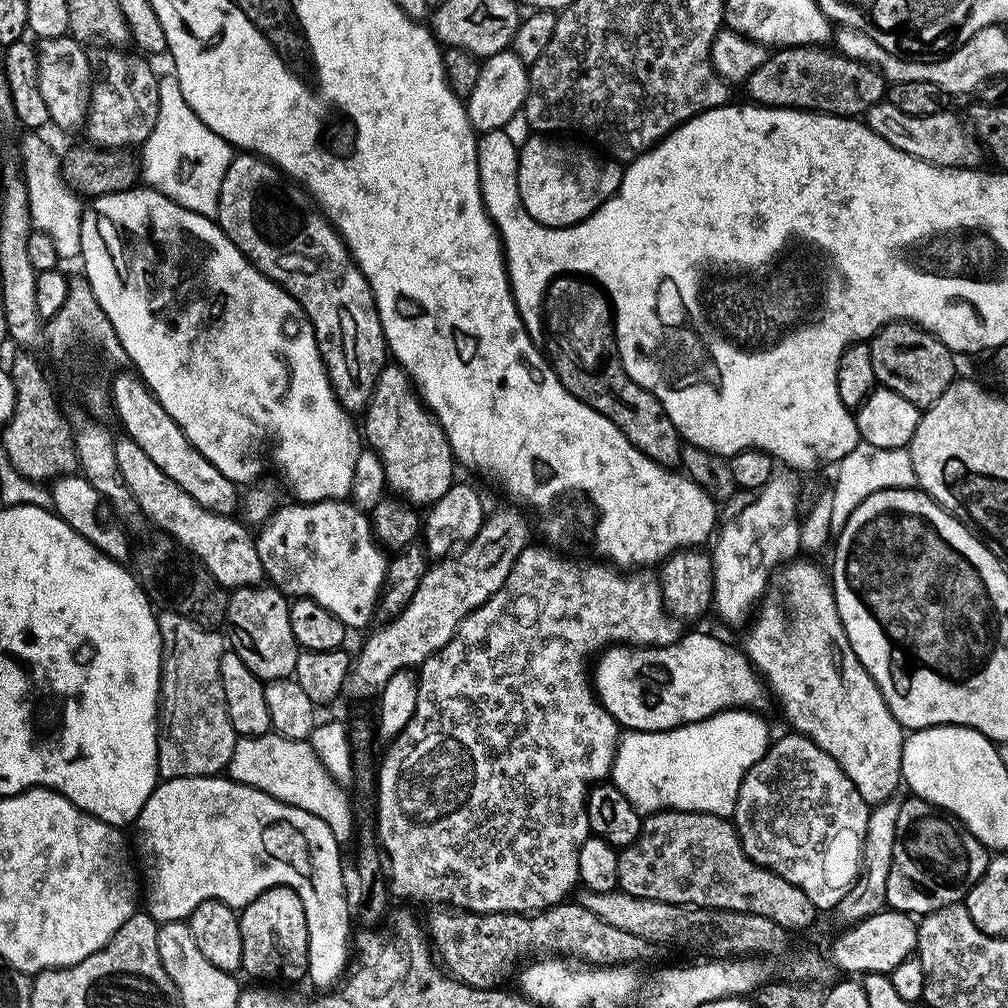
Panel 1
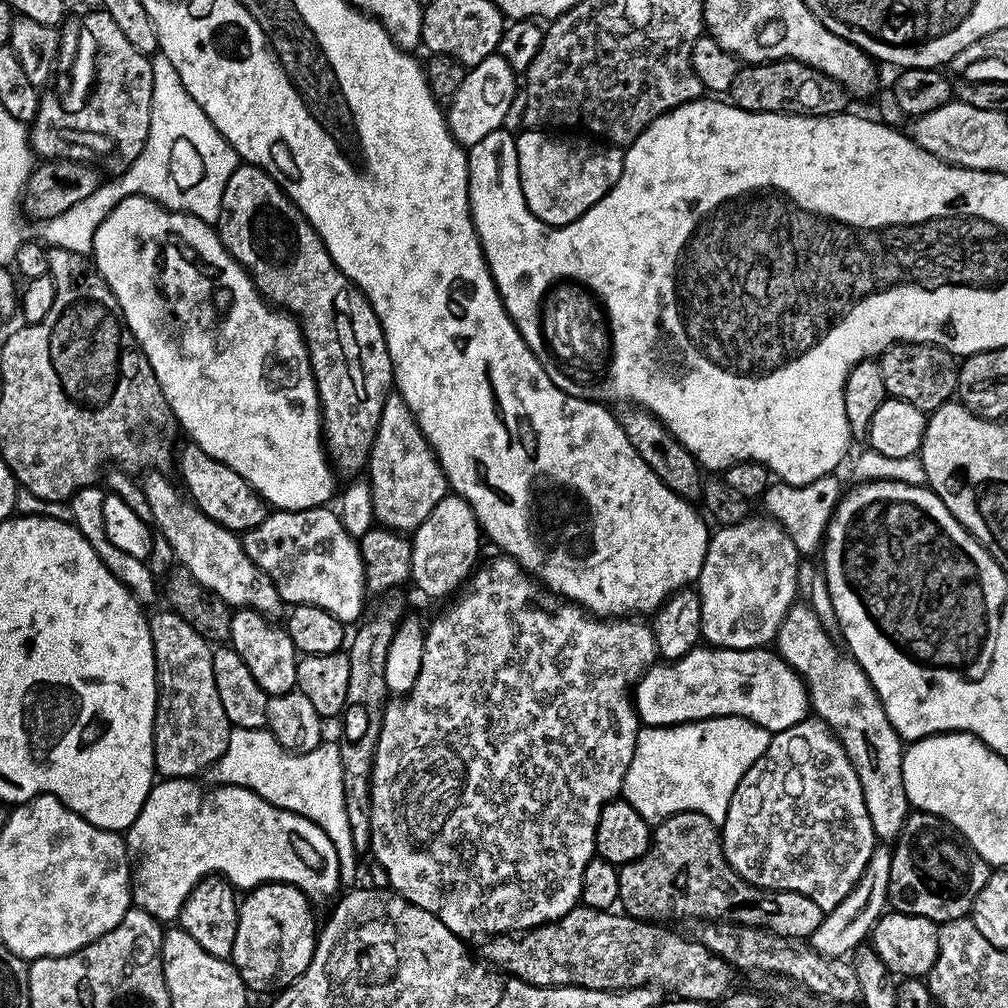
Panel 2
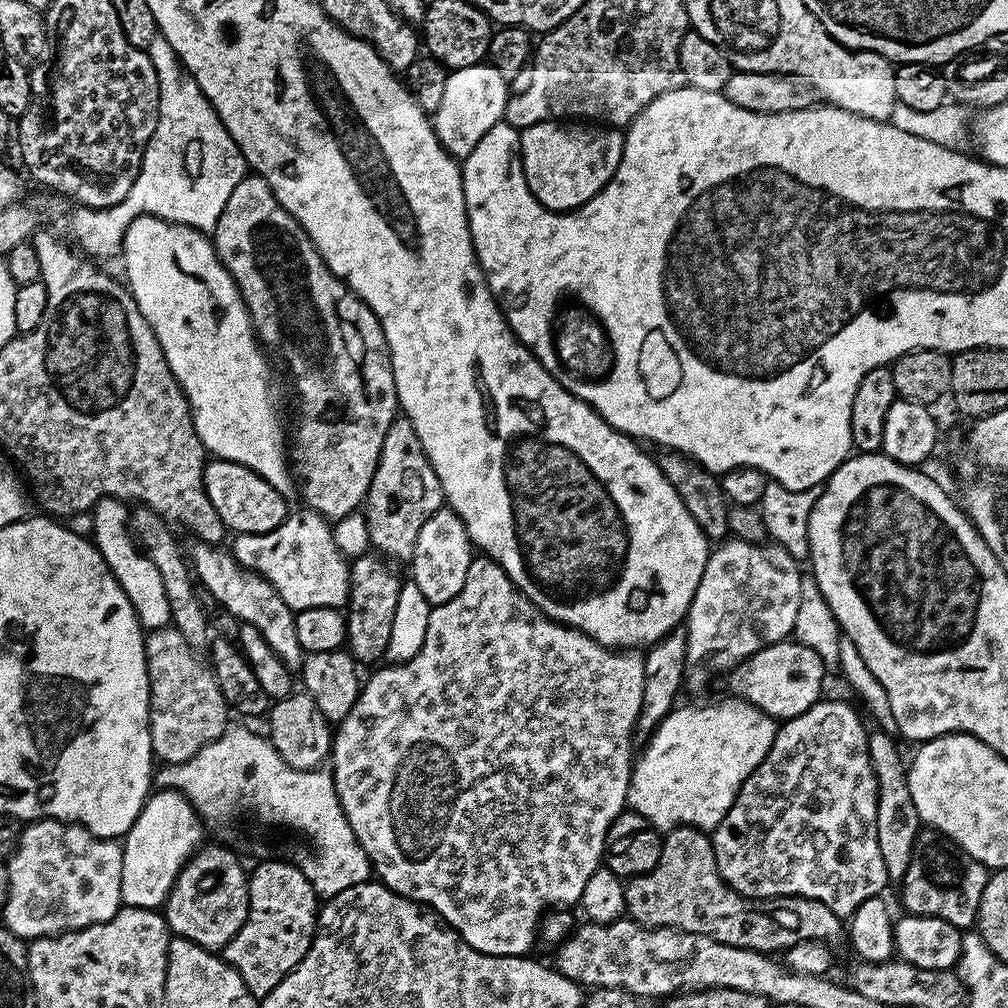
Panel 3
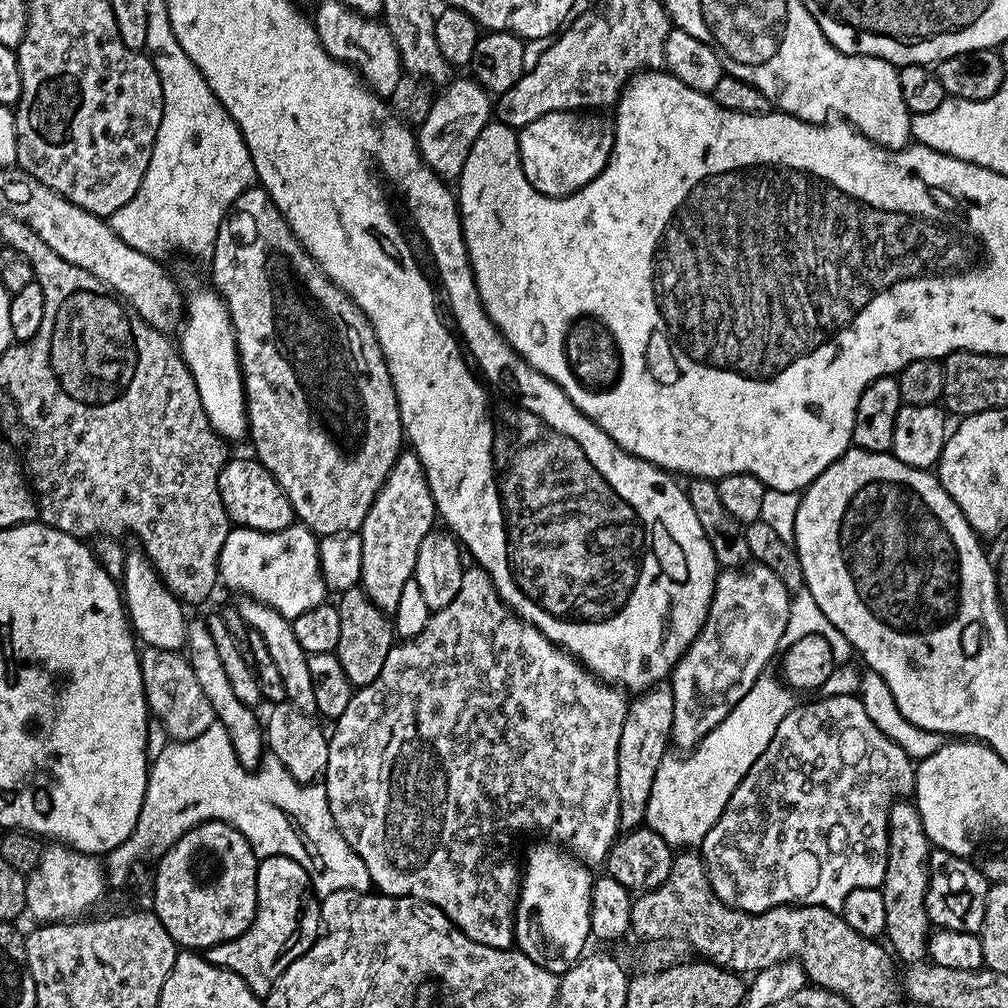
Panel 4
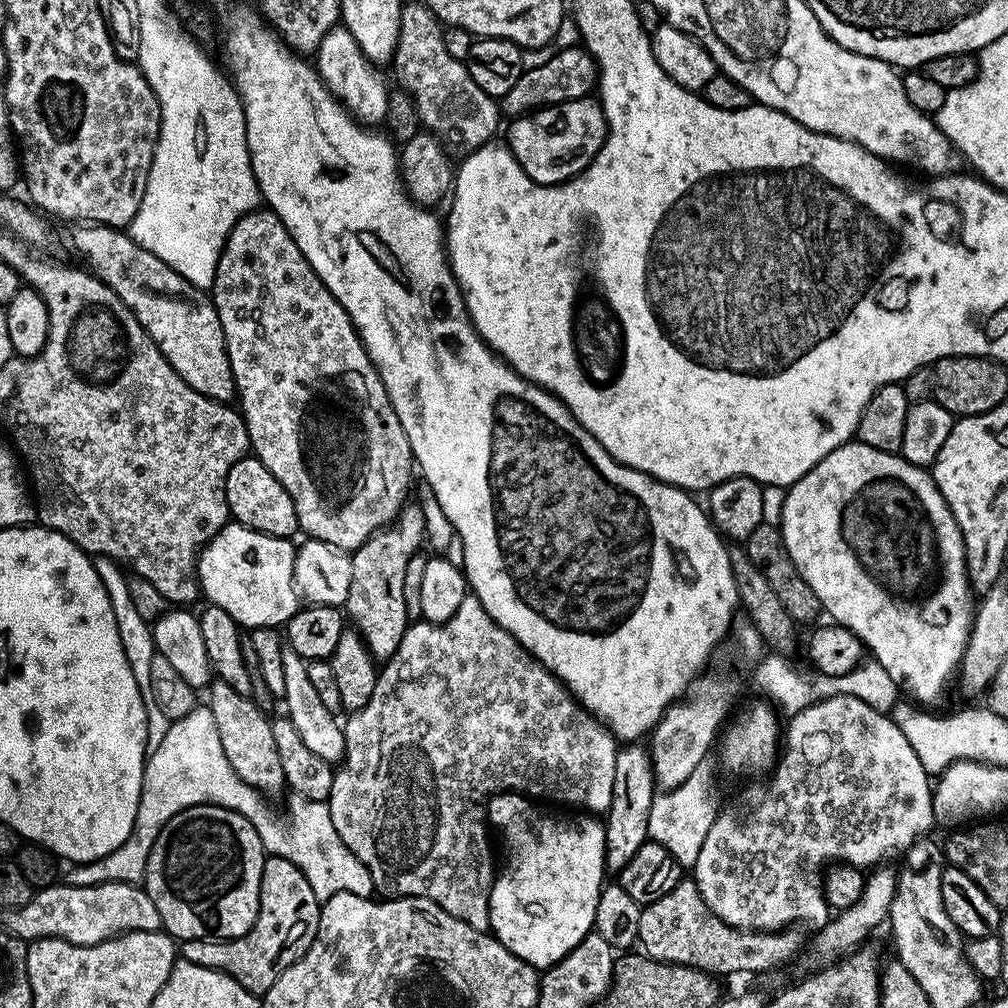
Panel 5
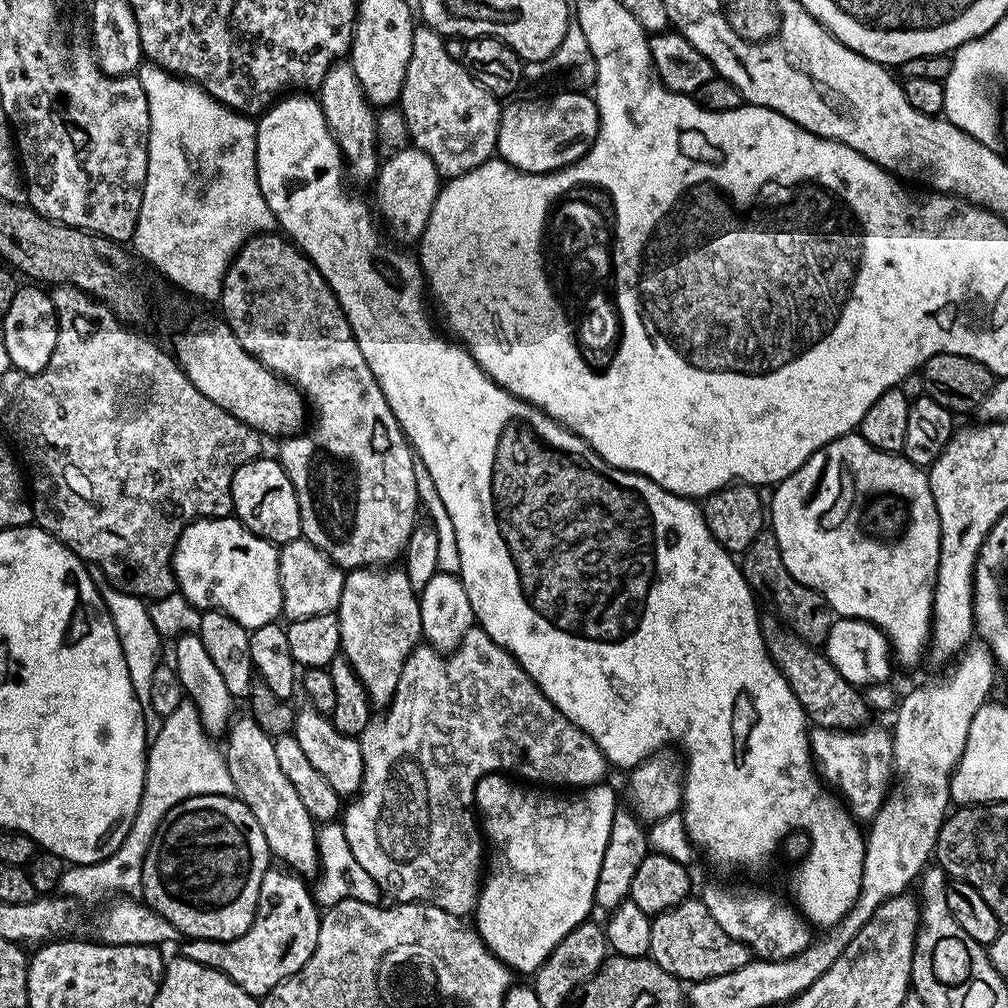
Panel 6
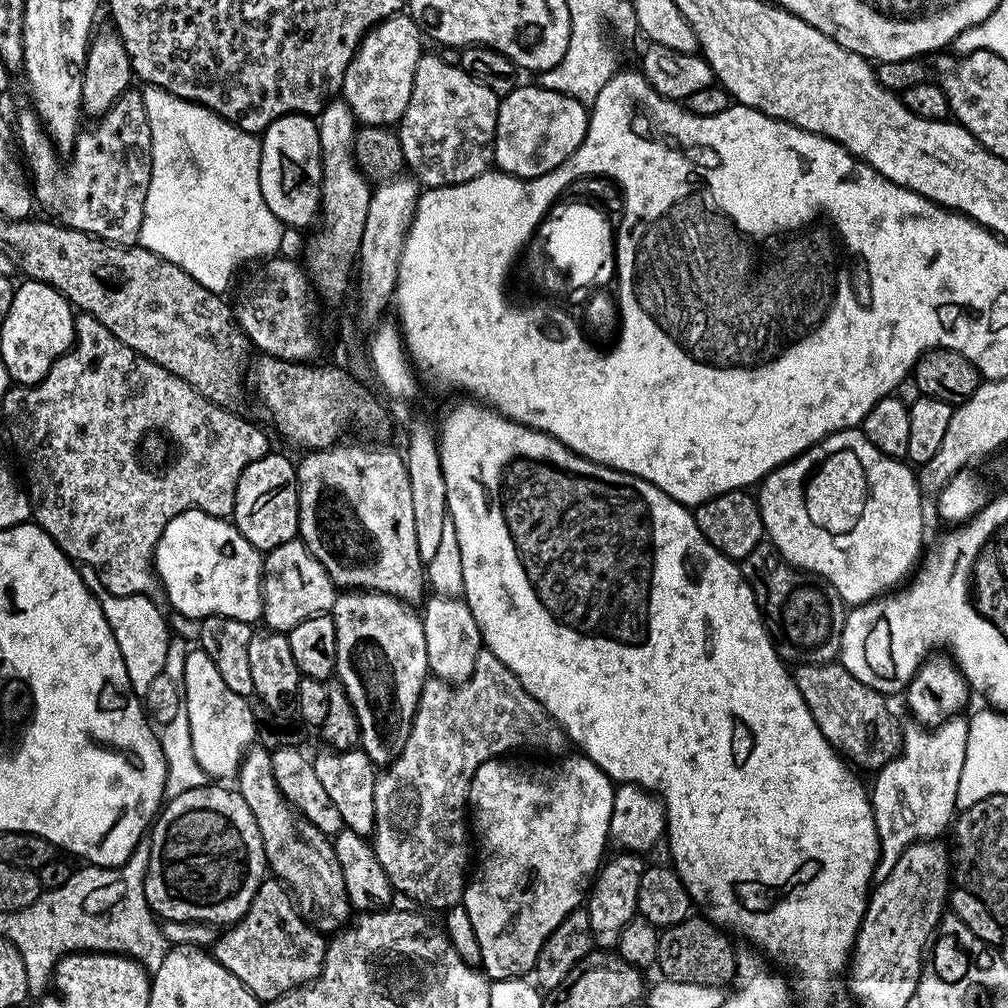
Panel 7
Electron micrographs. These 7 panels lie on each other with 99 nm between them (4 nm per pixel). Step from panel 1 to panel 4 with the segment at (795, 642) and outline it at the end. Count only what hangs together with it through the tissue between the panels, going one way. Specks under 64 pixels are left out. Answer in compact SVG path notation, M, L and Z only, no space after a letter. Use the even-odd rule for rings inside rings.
M904 798L897 799L888 811L888 861L880 893L886 902L884 932L888 936L887 943L891 951L899 959L901 956L904 962L923 961L928 950L930 921L924 903L928 889L929 855L928 835L922 826L920 811L915 803L908 801L907 804Z

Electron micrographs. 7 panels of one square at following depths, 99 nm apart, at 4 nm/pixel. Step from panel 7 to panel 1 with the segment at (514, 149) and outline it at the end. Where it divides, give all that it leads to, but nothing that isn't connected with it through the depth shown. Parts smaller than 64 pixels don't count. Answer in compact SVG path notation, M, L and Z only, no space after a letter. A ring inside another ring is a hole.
M532 134L529 137L529 140L525 144L521 143L518 148L518 194L530 218L534 218L539 224L545 224L547 228L568 228L571 224L584 220L592 212L597 212L618 190L624 177L621 161L605 158L599 151L591 152L587 143L571 144L568 141L571 139L568 138L557 138L552 134Z

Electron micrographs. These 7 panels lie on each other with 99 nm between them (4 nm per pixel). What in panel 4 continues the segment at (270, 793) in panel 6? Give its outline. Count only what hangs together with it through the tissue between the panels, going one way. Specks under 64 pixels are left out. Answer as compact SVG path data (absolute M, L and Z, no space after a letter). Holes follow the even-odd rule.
M207 619L188 620L186 630L186 642L184 643L186 655L190 666L198 678L202 691L206 693L206 699L214 710L216 719L222 726L228 728L230 742L234 748L234 754L243 768L259 768L261 760L266 755L266 741L264 739L264 725L261 717L256 717L253 705L244 704L234 695L234 689L230 687L230 681L226 669L222 667L222 657L218 655L218 649L214 647L214 638L210 635Z

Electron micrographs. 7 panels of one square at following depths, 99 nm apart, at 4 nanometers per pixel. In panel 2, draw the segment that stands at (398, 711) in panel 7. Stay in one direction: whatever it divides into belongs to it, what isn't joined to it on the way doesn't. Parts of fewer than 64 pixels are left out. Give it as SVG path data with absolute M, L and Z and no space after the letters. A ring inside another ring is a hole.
M389 394L382 406L382 418L378 418L378 434L368 455L366 479L372 486L376 524L405 534L415 533L416 527L426 522L430 510L434 510L434 506L438 506L438 502L442 502L442 498L449 495L448 479L440 469L436 454L432 451L428 439L422 434L410 406L406 406L399 394Z

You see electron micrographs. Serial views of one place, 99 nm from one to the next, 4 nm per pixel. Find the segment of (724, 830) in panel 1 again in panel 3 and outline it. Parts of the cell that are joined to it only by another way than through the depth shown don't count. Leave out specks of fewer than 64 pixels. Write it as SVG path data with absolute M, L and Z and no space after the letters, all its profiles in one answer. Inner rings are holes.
M689 824L671 829L663 837L658 866L654 866L654 870L646 874L631 877L624 885L624 893L627 915L648 928L681 928L690 934L714 938L714 942L722 942L726 946L753 948L755 952L780 954L803 940L832 942L842 932L841 917L836 916L830 906L817 900L805 896L776 896L773 900L752 900L735 892L724 881L722 874L718 874L709 833L692 828Z

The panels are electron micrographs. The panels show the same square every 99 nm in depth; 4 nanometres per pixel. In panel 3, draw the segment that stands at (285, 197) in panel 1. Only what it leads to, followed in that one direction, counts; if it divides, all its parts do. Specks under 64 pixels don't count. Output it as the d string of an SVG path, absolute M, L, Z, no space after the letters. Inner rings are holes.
M245 174L242 182L238 182L238 186L234 186L230 199L226 201L226 210L222 210L216 223L214 243L216 256L230 274L232 281L238 286L240 296L244 299L244 305L248 311L252 328L256 331L257 340L265 349L273 348L284 359L284 364L288 367L289 374L292 375L292 388L296 391L296 429L293 432L291 429L290 432L290 468L298 481L298 492L300 488L301 498L308 503L305 505L319 516L323 516L325 520L335 522L346 518L351 512L357 511L367 500L370 482L374 478L374 470L378 466L378 454L382 452L382 442L386 440L386 430L390 430L390 422L394 422L398 415L392 359L388 353L388 343L384 337L382 326L374 313L365 306L363 300L359 300L348 289L347 284L342 283L328 269L304 227L280 205L274 190L261 176Z

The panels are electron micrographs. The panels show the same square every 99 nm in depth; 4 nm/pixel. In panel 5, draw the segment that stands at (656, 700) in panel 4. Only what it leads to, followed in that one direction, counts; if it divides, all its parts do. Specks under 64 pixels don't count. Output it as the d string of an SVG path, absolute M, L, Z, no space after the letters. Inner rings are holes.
M640 742L625 743L616 754L614 798L610 798L610 806L602 820L604 825L604 866L609 873L619 874L626 866L626 862L630 862L630 858L634 858L634 854L638 854L638 850L642 850L642 846L649 843L650 806L657 795L658 785L652 769L652 756L649 754L647 747Z

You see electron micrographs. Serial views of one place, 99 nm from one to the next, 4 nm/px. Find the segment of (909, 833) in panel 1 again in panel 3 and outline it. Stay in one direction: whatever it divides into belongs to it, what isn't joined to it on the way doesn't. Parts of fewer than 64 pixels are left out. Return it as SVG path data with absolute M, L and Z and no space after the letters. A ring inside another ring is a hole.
M921 827L912 847L910 866L899 885L900 896L904 899L903 911L914 916L942 918L961 930L971 929L976 923L976 915L982 902L982 890L986 890L989 875L989 869L982 862L970 858L970 854L966 854L966 850L958 847L953 840L941 836L935 828Z

